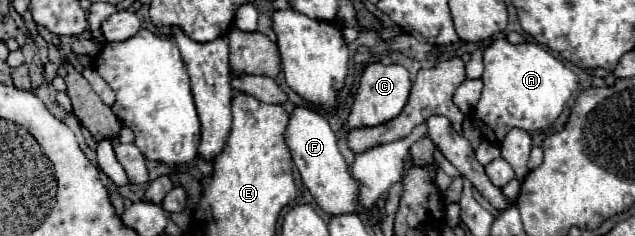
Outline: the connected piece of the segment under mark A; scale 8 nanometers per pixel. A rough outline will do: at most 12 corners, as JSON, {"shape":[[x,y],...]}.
{"shape":[[537,43],[483,51],[491,143],[549,127],[579,87]]}

